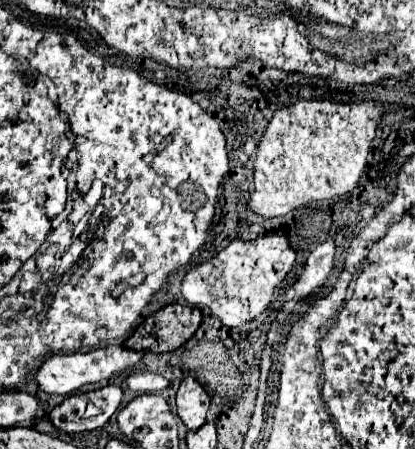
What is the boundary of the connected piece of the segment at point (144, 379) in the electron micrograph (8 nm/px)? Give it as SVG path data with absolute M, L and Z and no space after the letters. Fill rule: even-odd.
M133 373L127 377L127 387L137 395L157 393L167 387L167 379L155 373Z

